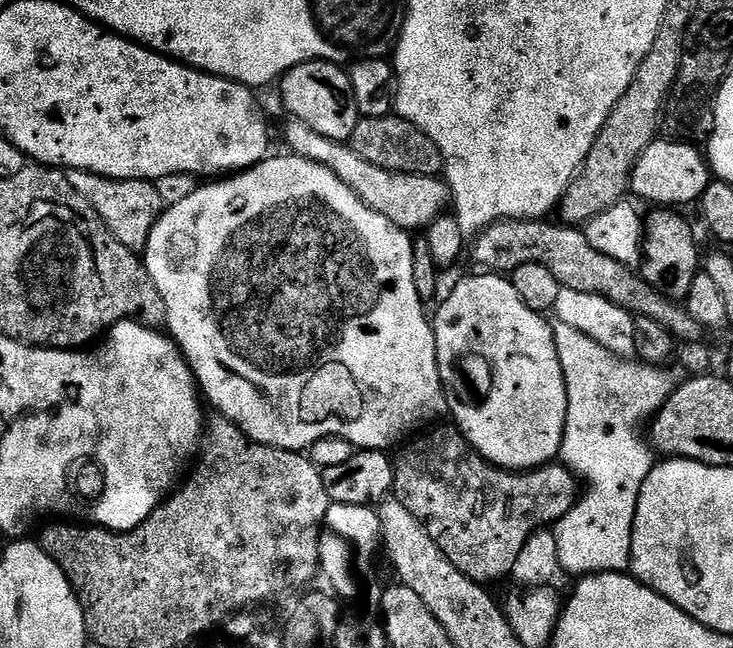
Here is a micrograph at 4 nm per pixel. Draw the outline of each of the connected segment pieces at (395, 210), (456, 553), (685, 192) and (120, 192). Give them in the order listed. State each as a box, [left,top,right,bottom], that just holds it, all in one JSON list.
[[284,119,452,230],[392,428,582,582],[631,138,714,206],[67,172,162,250]]

